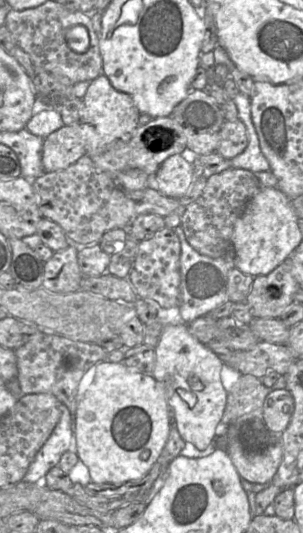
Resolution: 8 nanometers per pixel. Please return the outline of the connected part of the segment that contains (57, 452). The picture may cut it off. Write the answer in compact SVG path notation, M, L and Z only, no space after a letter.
M61 405L61 417L53 433L37 453L23 480L41 484L54 466L59 465L61 456L69 450L73 437L72 418L68 408Z

